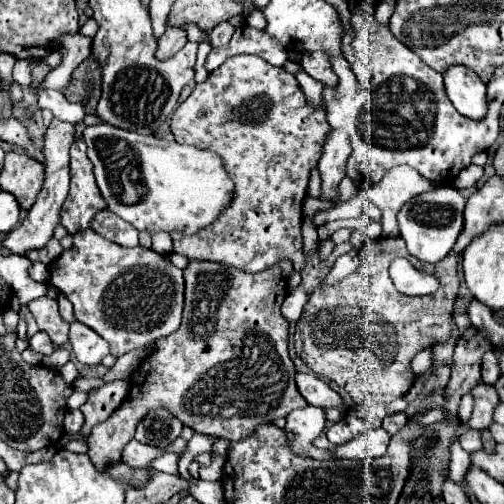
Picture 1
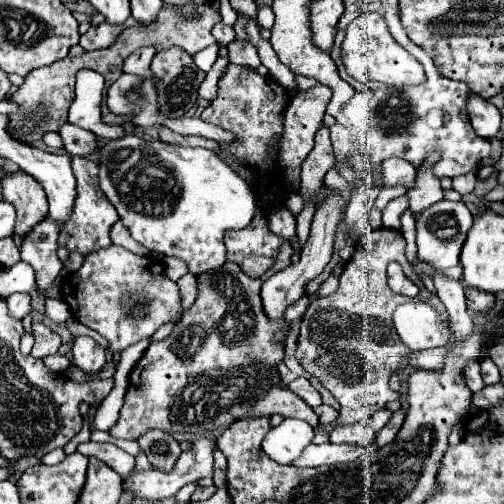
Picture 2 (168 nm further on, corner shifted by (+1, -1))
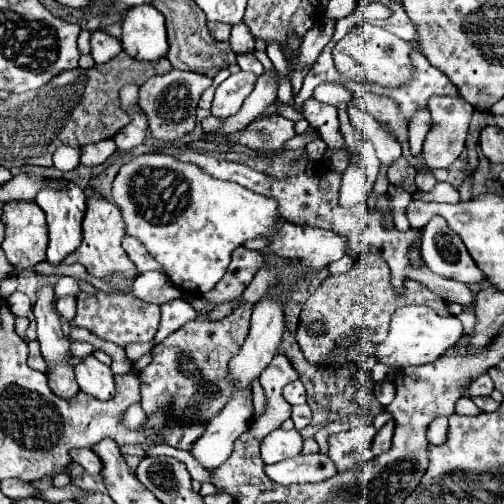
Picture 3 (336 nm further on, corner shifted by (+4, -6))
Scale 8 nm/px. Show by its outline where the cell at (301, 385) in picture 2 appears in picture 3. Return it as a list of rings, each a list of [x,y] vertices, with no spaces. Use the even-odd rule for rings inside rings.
[[[300,381],[288,383],[288,385],[284,387],[284,399],[286,399],[290,405],[306,403],[306,391],[304,391],[304,385],[302,385]]]

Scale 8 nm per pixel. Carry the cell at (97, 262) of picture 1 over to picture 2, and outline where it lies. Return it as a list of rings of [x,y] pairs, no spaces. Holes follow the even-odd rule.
[[[111,246],[109,250],[85,256],[79,272],[65,274],[61,294],[63,300],[69,302],[73,316],[101,334],[109,342],[111,352],[125,350],[155,334],[165,322],[173,322],[181,316],[179,286],[165,276],[163,264],[153,258],[141,258],[121,246]]]

